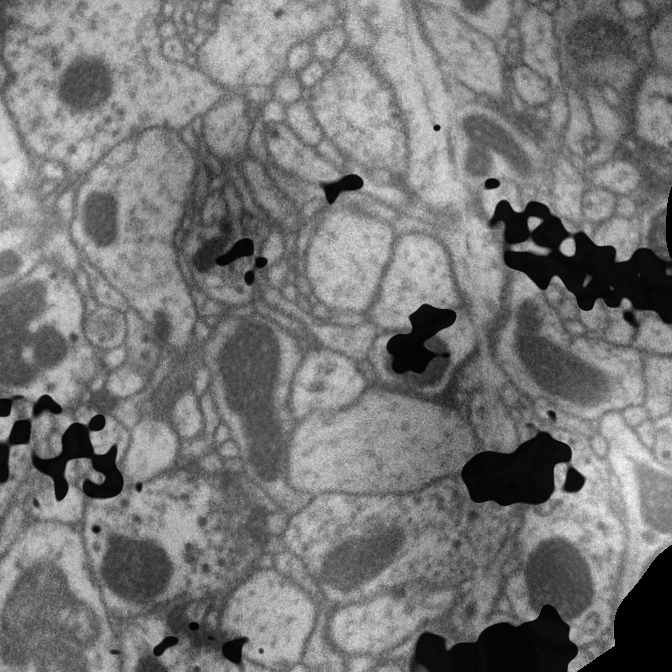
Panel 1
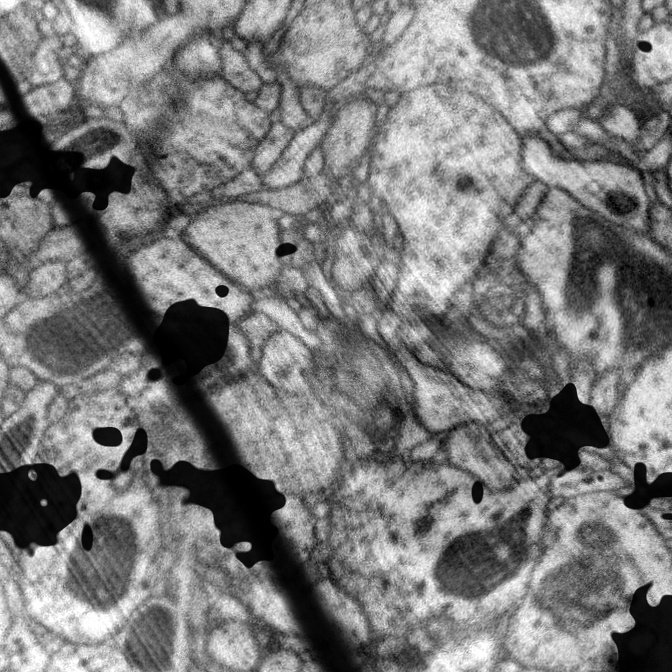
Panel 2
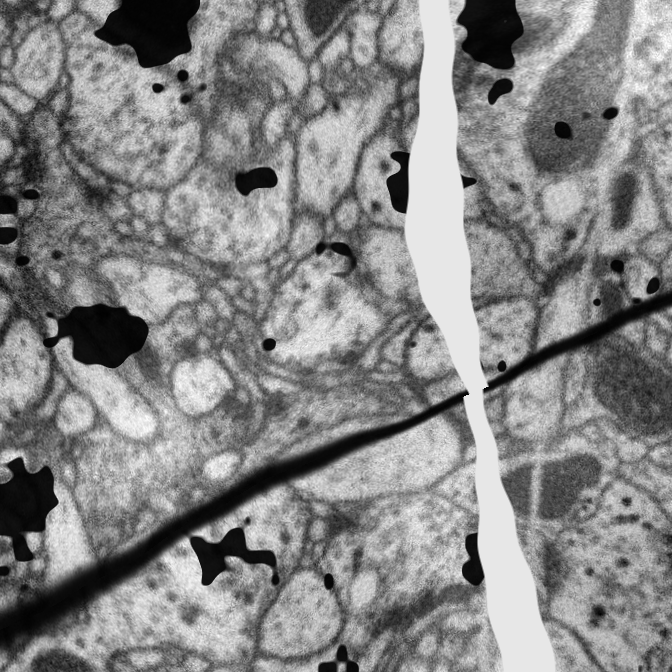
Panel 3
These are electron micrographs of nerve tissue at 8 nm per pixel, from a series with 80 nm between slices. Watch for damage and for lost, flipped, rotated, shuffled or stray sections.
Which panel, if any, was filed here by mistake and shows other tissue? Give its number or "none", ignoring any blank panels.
none

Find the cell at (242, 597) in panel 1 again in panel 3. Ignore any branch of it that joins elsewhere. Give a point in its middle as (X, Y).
(302, 619)

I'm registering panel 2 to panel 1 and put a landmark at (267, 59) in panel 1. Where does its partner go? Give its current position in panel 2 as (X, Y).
(305, 78)

